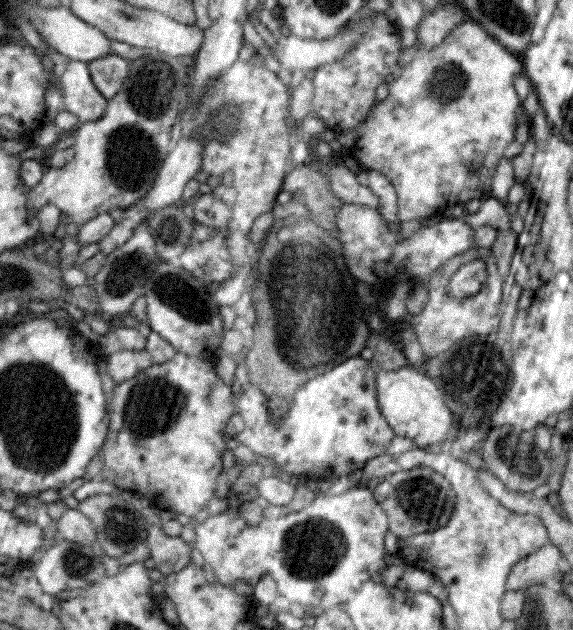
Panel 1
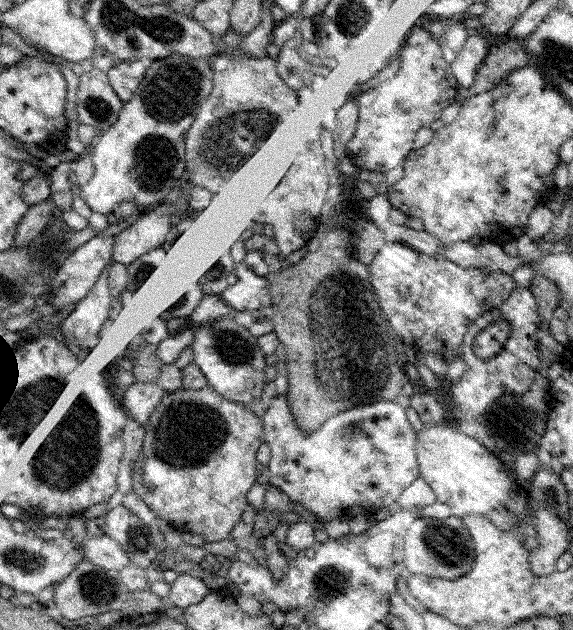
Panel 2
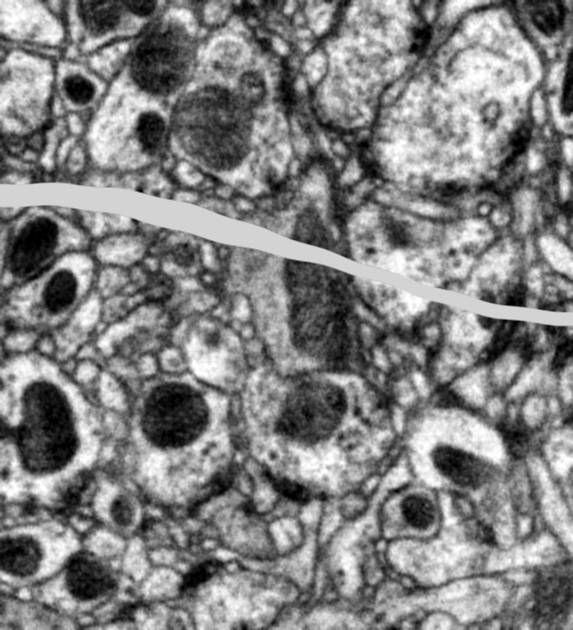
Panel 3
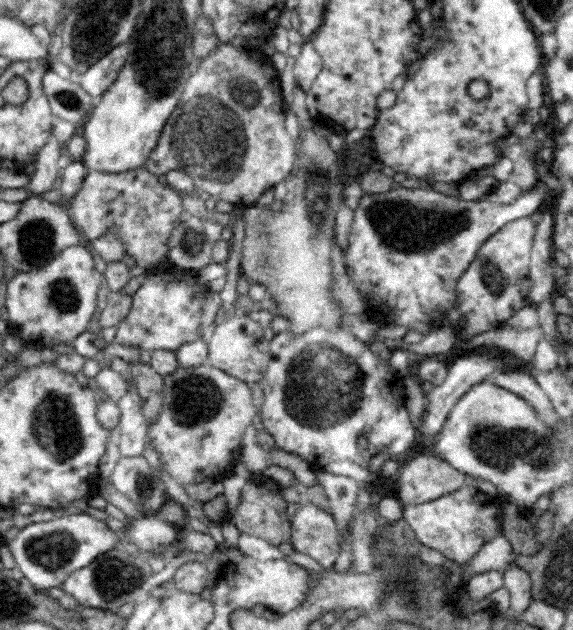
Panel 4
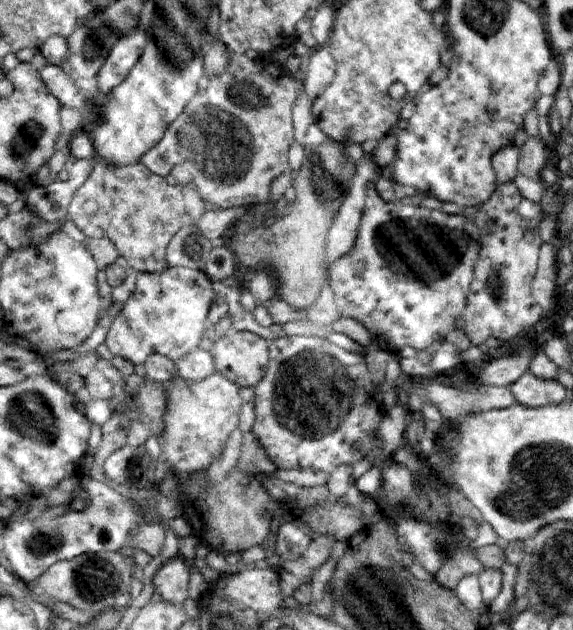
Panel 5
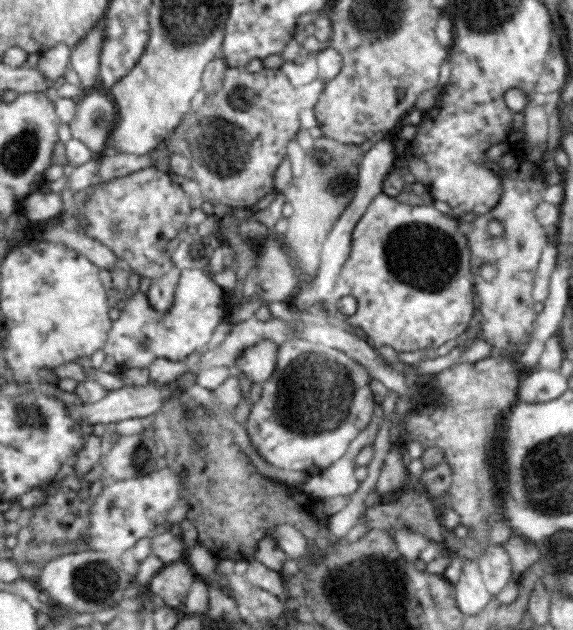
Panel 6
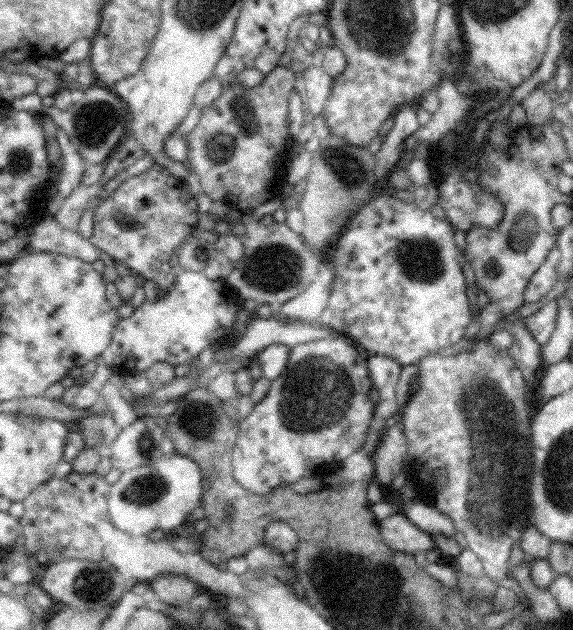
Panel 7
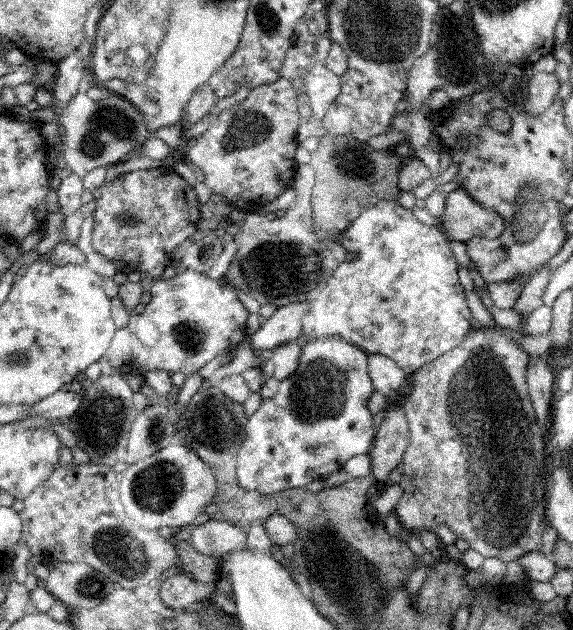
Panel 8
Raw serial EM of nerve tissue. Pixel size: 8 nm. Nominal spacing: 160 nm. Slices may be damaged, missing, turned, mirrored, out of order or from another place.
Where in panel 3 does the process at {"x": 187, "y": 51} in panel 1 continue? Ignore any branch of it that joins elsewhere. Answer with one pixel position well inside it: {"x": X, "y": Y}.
{"x": 104, "y": 10}

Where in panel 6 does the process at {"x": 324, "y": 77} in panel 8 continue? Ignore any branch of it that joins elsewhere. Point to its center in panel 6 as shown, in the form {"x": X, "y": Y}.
{"x": 235, "y": 143}

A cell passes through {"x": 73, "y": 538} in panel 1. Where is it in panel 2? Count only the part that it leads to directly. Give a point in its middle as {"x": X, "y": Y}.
{"x": 104, "y": 552}

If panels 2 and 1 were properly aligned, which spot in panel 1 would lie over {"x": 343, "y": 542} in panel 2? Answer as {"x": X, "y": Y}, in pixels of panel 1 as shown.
{"x": 327, "y": 507}

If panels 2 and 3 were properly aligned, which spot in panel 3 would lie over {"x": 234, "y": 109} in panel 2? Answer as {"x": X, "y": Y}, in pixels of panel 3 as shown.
{"x": 219, "y": 82}

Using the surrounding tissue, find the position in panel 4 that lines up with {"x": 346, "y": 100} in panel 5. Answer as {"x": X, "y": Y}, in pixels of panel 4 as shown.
{"x": 339, "y": 90}

